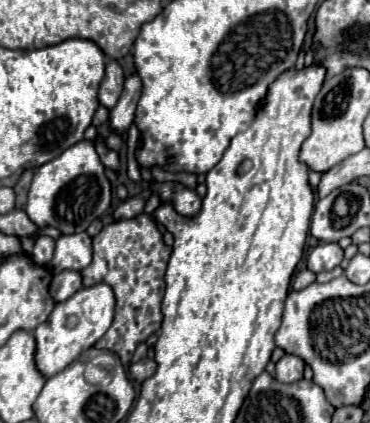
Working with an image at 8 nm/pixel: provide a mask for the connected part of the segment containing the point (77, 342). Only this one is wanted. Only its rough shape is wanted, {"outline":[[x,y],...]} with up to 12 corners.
{"outline":[[109,285],[79,289],[35,329],[35,365],[53,377],[111,327]]}

